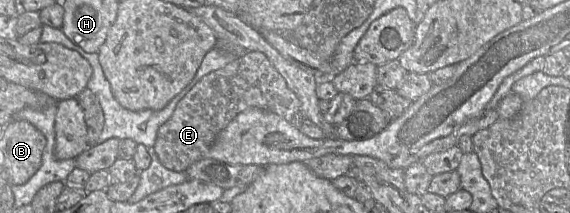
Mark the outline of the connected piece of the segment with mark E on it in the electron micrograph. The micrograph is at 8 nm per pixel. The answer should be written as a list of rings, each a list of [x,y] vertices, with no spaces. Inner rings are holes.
[[[246,51],[233,62],[199,80],[178,102],[172,116],[159,128],[152,151],[167,169],[185,172],[195,162],[209,157],[210,148],[219,132],[237,114],[248,108],[259,108],[275,113],[289,122],[294,113],[300,109],[300,101],[296,94],[288,88],[282,75],[272,65],[268,57],[260,51]]]

